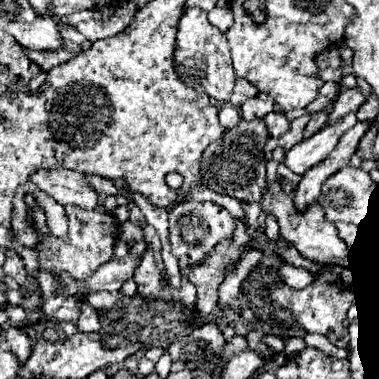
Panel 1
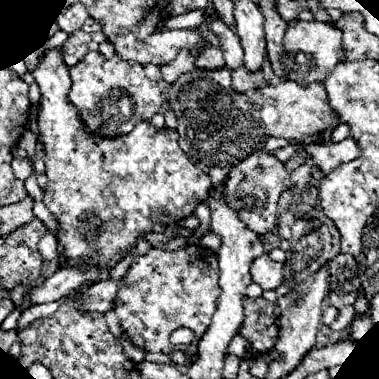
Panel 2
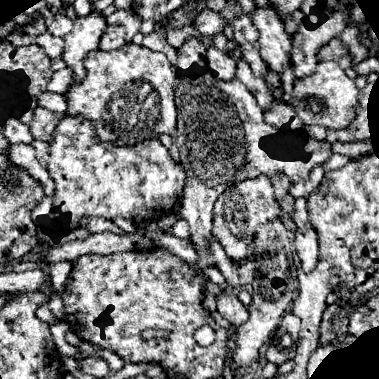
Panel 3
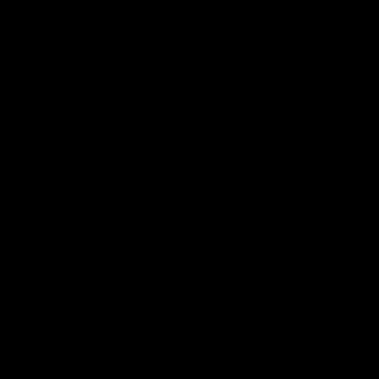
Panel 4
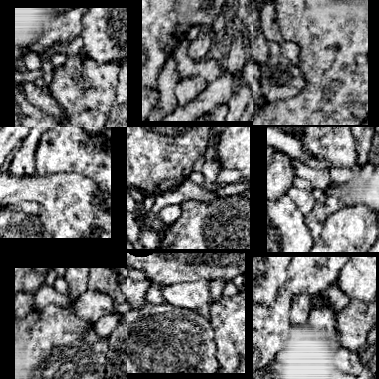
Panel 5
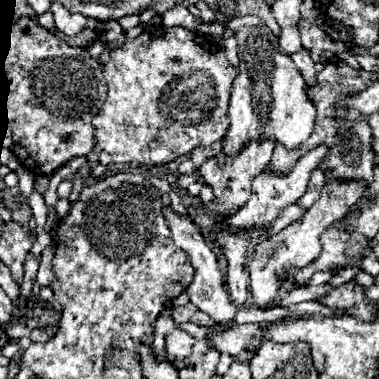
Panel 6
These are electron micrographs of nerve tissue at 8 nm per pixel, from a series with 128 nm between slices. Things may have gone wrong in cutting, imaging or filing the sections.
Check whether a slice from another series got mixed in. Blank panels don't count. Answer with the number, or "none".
none

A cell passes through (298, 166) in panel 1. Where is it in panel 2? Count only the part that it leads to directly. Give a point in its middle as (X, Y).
(250, 27)

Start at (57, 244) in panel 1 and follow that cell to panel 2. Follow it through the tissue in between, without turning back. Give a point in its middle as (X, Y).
(173, 290)

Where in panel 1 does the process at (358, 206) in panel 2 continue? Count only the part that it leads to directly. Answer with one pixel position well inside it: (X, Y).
(321, 308)

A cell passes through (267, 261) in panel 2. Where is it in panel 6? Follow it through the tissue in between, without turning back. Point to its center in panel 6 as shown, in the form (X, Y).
(180, 343)

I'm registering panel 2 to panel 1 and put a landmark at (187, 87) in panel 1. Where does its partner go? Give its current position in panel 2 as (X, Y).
(132, 120)

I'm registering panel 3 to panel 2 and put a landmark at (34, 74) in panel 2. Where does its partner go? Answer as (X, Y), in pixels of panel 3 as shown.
(64, 53)

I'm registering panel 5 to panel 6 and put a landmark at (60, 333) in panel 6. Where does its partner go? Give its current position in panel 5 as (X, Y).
(292, 89)

